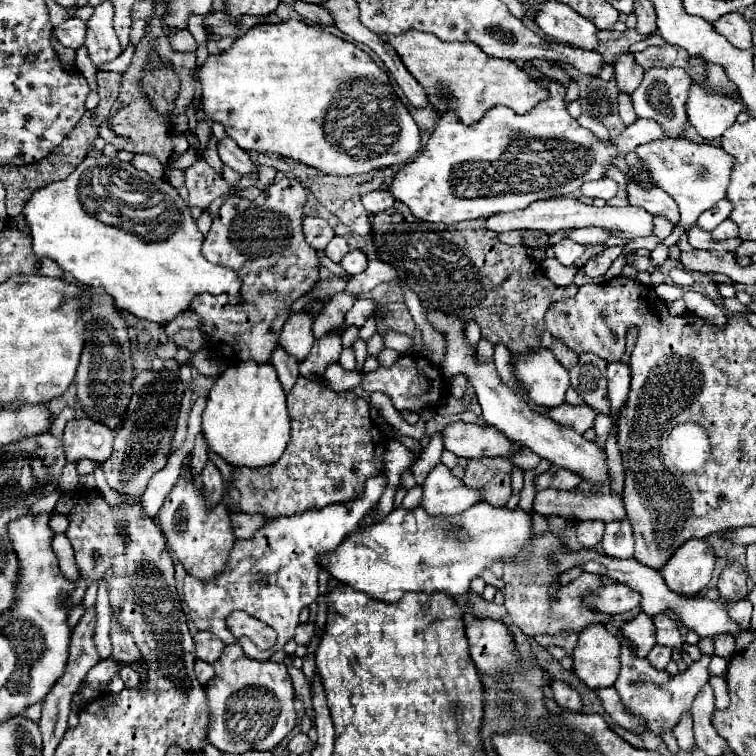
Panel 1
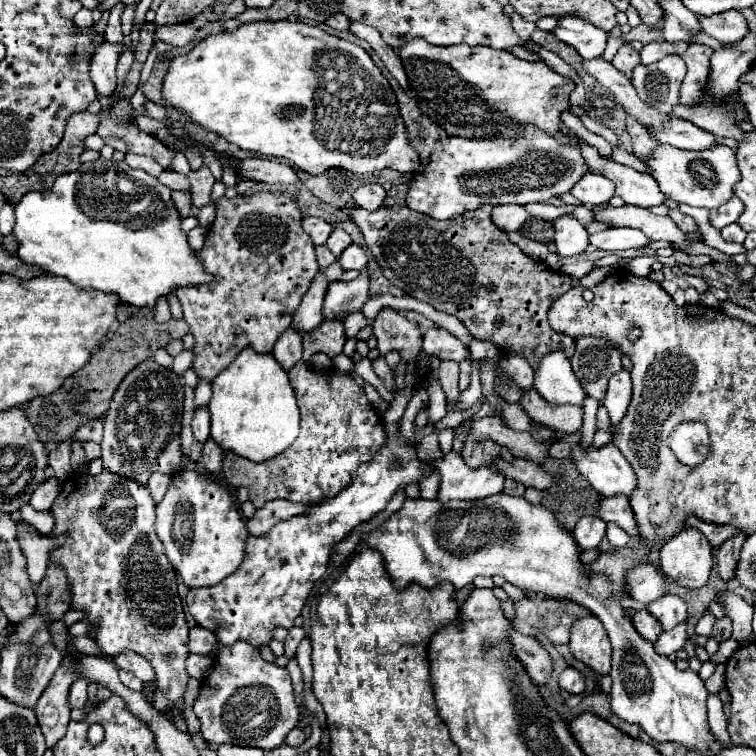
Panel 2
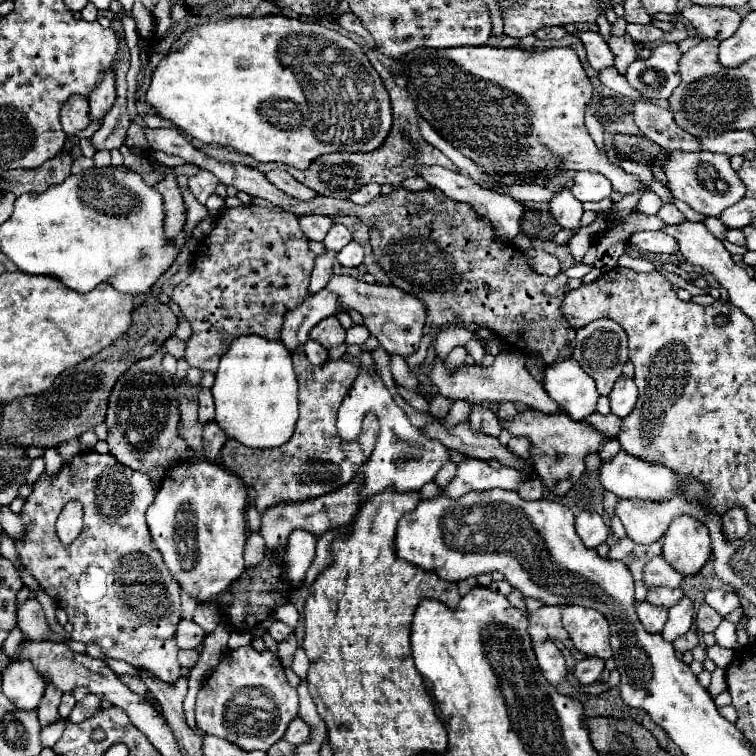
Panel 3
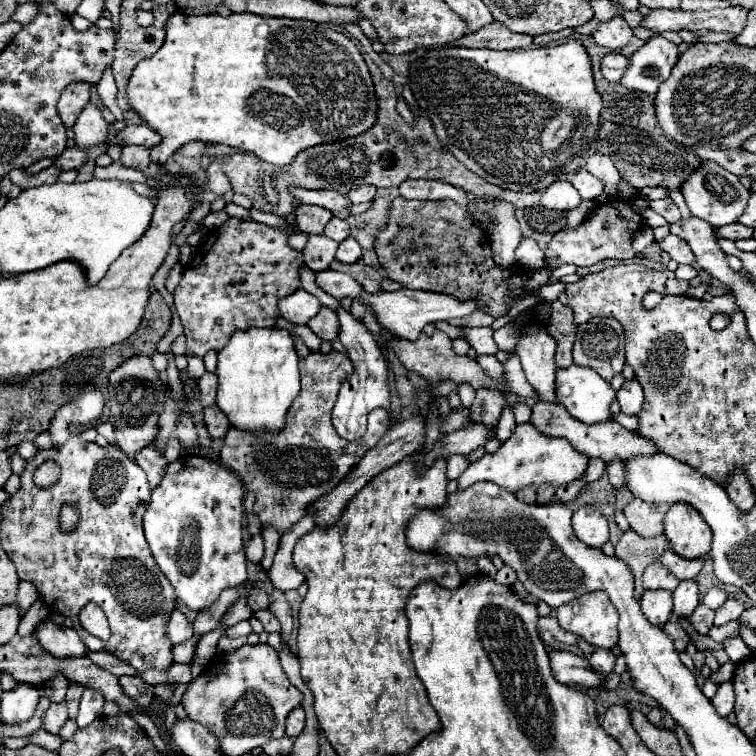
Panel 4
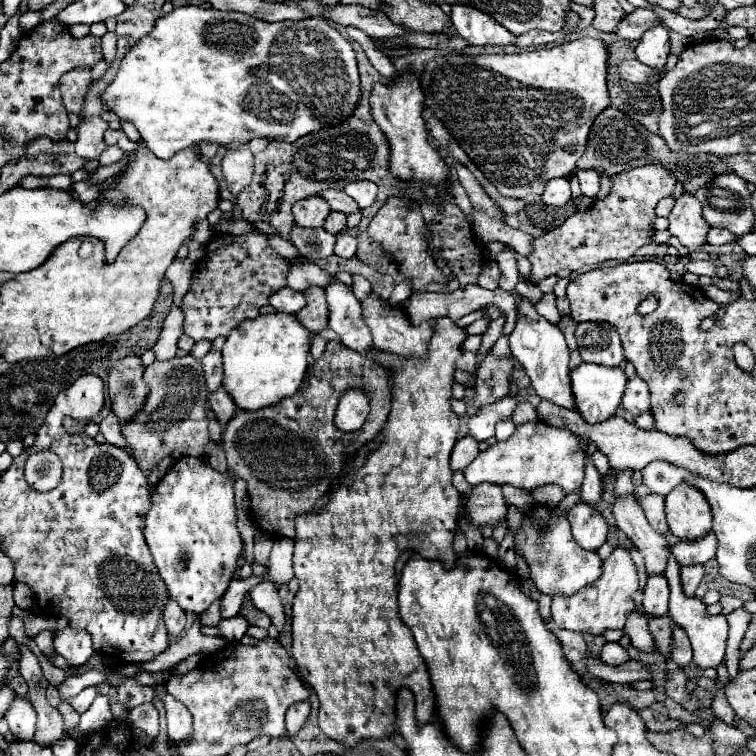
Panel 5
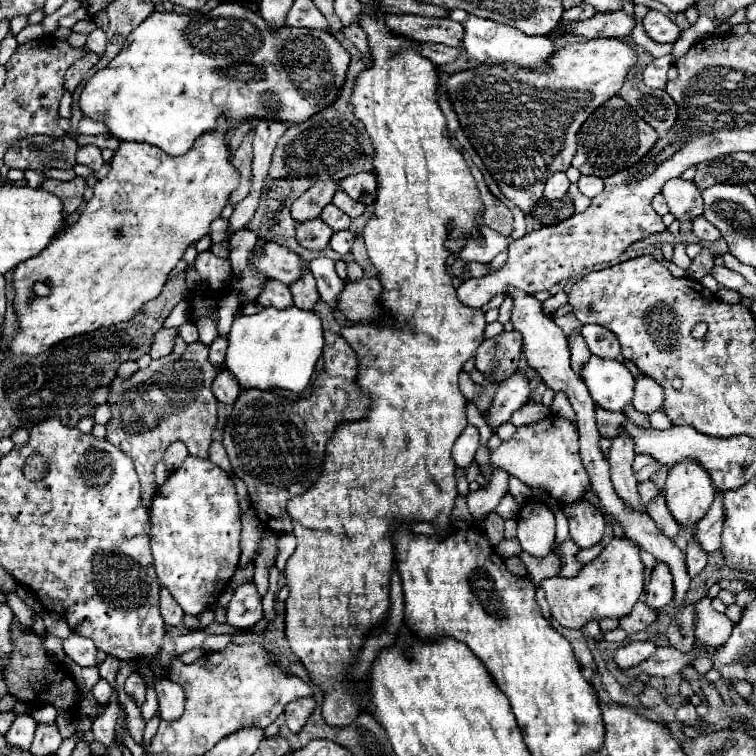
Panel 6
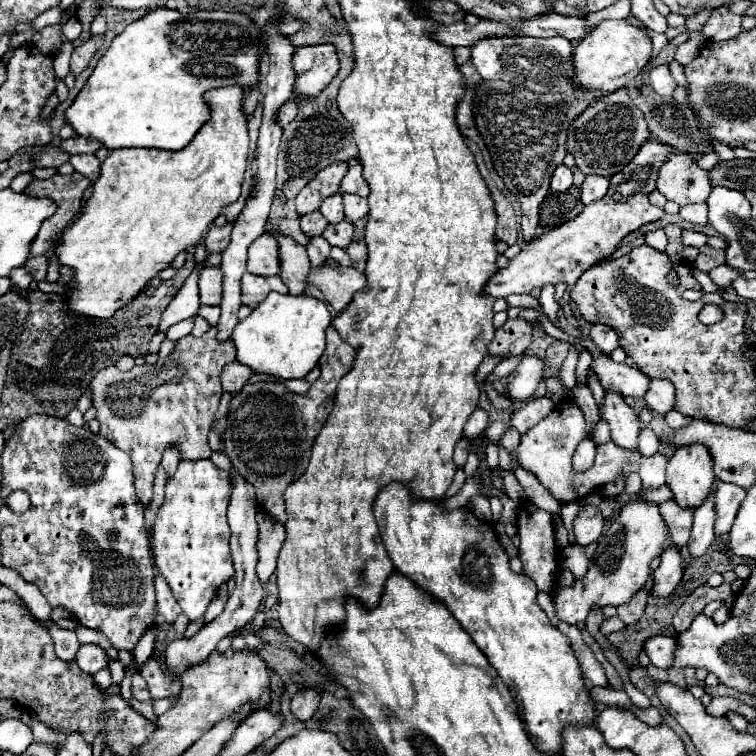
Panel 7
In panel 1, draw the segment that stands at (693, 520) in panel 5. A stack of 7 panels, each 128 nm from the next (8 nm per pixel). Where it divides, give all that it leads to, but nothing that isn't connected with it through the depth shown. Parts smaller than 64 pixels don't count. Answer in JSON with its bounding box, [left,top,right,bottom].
[662,538,714,596]

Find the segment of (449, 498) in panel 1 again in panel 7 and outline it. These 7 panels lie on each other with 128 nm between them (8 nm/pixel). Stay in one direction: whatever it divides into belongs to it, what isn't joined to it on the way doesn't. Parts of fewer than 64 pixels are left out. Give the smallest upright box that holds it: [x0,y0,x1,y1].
[514,400,666,504]

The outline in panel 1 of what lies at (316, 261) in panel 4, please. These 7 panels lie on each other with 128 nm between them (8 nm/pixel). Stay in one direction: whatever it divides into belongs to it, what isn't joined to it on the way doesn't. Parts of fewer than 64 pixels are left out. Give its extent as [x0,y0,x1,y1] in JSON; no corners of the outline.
[280,312,312,362]

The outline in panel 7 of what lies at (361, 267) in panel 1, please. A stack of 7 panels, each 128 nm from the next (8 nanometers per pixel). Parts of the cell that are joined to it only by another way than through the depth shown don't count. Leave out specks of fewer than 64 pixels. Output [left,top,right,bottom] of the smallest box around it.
[324,220,354,248]

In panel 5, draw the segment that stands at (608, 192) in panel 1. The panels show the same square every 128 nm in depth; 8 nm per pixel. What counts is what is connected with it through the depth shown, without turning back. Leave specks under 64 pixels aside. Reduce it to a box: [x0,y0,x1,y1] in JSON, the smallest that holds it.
[576,170,600,198]

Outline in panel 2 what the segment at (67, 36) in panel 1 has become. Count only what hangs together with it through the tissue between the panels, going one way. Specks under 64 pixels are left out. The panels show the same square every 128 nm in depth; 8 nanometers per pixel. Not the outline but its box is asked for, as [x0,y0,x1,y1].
[72,8,94,28]

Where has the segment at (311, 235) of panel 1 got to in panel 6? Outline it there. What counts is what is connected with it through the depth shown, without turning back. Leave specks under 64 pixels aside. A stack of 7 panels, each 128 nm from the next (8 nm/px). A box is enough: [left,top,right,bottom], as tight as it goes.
[292,182,338,222]

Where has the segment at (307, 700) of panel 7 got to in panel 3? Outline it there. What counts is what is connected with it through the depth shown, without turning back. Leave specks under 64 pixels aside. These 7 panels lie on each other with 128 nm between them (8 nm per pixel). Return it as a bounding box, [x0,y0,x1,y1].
[284,718,310,746]

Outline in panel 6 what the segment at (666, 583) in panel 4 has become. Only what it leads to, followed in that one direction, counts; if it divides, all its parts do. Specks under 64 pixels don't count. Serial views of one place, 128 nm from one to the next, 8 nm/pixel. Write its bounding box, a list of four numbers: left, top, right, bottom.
[608,436,646,512]

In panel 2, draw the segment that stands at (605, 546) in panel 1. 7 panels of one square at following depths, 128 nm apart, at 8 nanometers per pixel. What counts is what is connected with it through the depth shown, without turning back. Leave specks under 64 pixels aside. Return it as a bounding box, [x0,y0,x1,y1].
[606,524,630,548]

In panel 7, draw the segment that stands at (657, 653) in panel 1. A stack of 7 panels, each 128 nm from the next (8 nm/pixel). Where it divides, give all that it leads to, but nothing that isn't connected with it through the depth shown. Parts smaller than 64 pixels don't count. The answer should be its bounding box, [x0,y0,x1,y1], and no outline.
[688,492,714,558]

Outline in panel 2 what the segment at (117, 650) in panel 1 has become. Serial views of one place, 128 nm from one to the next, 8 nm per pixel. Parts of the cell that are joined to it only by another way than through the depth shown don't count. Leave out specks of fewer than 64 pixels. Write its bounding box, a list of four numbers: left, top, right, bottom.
[114,652,156,682]

